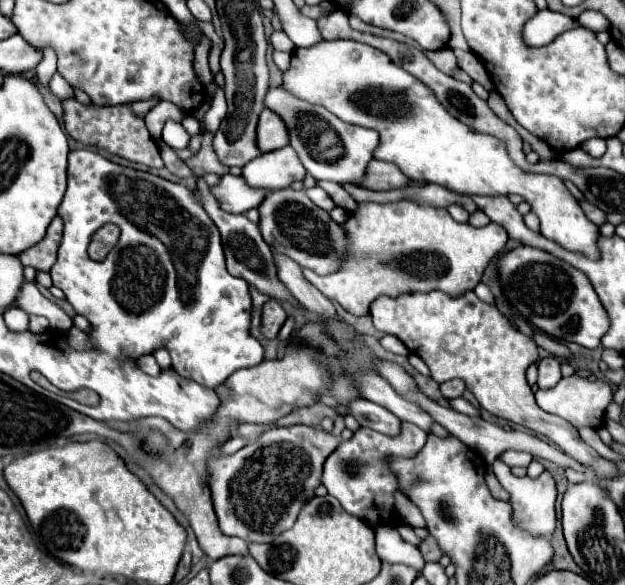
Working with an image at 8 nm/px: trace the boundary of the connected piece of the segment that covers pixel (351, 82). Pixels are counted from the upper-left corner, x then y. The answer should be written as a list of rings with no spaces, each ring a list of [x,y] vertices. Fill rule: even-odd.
[[[325,41],[315,47],[307,49],[295,49],[291,67],[283,71],[283,83],[285,91],[291,95],[297,95],[299,99],[305,99],[309,103],[317,103],[331,111],[333,115],[341,117],[345,123],[377,129],[381,143],[375,149],[375,159],[381,161],[391,161],[401,167],[405,175],[409,175],[415,181],[427,181],[427,183],[437,183],[443,187],[449,187],[457,193],[467,193],[467,195],[523,195],[527,203],[531,203],[533,211],[537,213],[541,221],[541,235],[547,239],[557,241],[561,247],[567,251],[579,251],[589,255],[591,259],[597,259],[597,237],[599,237],[599,227],[591,223],[585,215],[583,209],[577,205],[577,199],[569,193],[569,189],[563,185],[561,179],[553,175],[533,175],[527,171],[521,171],[507,155],[505,143],[493,135],[481,135],[475,133],[473,129],[465,127],[459,119],[449,115],[445,107],[437,101],[433,91],[421,83],[417,77],[405,73],[401,67],[397,67],[389,55],[383,51],[373,49],[371,45],[357,43],[357,41]],[[395,103],[401,103],[401,109],[395,109]]]

